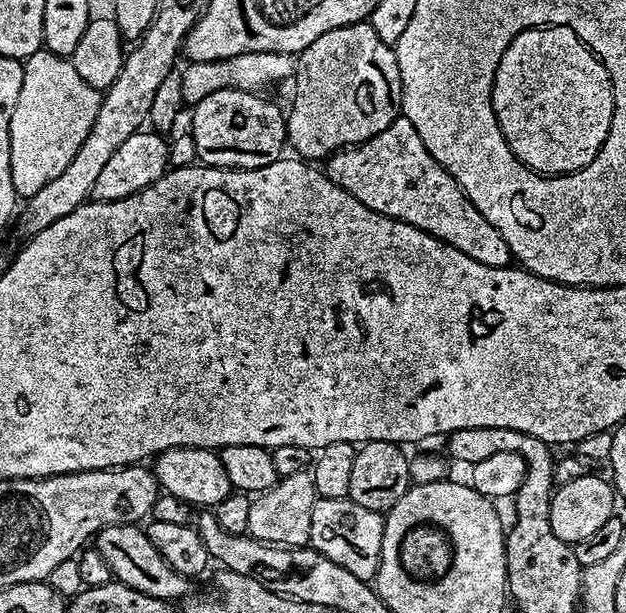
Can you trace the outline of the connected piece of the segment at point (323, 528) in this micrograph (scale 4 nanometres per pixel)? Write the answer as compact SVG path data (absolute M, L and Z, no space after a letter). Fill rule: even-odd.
M318 498L311 510L311 534L309 544L319 554L331 558L331 562L351 570L355 578L372 581L377 575L383 550L383 530L385 516L375 510L359 506L359 502L343 500L323 500Z

